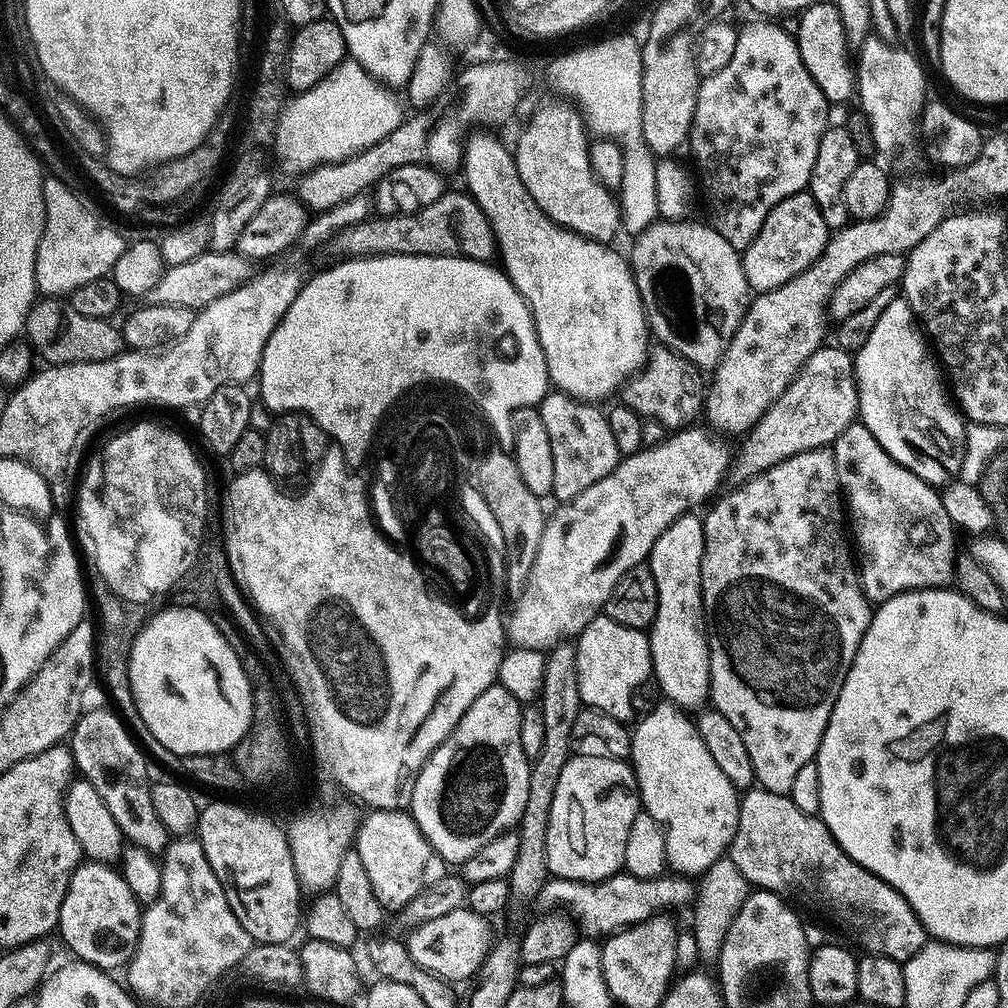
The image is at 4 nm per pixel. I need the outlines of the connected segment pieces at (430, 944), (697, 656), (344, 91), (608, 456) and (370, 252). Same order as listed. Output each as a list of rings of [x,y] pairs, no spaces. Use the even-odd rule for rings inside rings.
[[[466,906],[455,908],[450,910],[450,914],[442,914],[442,918],[430,918],[430,922],[415,925],[409,931],[412,933],[406,937],[408,954],[418,966],[435,976],[441,976],[444,980],[471,981],[479,973],[494,940],[488,923],[485,917],[470,911]]]
[[[696,514],[679,516],[654,542],[652,553],[648,555],[646,567],[652,572],[658,598],[656,599],[656,616],[650,629],[652,645],[652,670],[654,680],[660,683],[664,691],[663,699],[676,705],[681,710],[699,709],[700,703],[710,696],[708,678],[708,642],[702,627],[702,597],[700,594],[700,567],[704,553],[704,521]]]
[[[346,58],[336,64],[320,83],[293,95],[281,108],[272,143],[279,166],[293,176],[300,176],[317,166],[339,162],[372,147],[403,123],[402,108],[391,92],[355,60]]]
[[[552,390],[538,407],[542,426],[546,426],[546,435],[550,437],[550,454],[554,458],[552,496],[558,498],[557,501],[572,500],[616,469],[622,457],[618,446],[614,446],[607,415],[599,412],[595,403],[576,400],[565,392]]]
[[[445,191],[438,202],[401,216],[373,215],[336,233],[336,248],[344,258],[366,256],[464,256],[467,260],[491,261],[497,255],[496,236],[486,214],[467,191]]]

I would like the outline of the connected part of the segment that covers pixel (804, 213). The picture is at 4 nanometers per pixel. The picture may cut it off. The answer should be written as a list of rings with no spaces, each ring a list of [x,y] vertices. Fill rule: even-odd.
[[[807,191],[795,192],[790,198],[778,202],[778,206],[774,206],[770,210],[770,214],[766,214],[766,218],[762,222],[758,234],[750,242],[750,246],[743,249],[742,252],[744,274],[748,279],[749,289],[753,293],[759,294],[769,292],[786,282],[790,282],[790,278],[794,278],[799,272],[809,268],[820,257],[825,245],[828,244],[829,235],[828,223],[816,205],[816,199]]]

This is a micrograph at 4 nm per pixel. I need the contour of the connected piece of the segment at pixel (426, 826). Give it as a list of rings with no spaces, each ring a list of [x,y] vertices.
[[[493,686],[462,714],[454,730],[425,760],[410,785],[410,815],[432,849],[449,865],[459,866],[469,860],[486,842],[501,832],[515,829],[522,810],[526,810],[526,794],[530,794],[530,759],[523,752],[520,730],[521,701],[504,688]]]

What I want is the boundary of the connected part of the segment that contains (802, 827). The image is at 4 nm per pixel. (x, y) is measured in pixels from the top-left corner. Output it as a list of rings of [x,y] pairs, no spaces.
[[[759,786],[747,789],[739,797],[739,802],[740,817],[730,845],[730,857],[749,885],[783,896],[795,902],[801,909],[804,907],[817,912],[845,936],[845,941],[853,940],[858,947],[864,948],[860,950],[865,953],[903,962],[924,948],[924,923],[917,918],[915,910],[908,905],[906,898],[902,898],[902,894],[898,894],[898,890],[891,888],[882,878],[851,860],[836,843],[823,820],[798,810],[791,795],[779,796]]]

